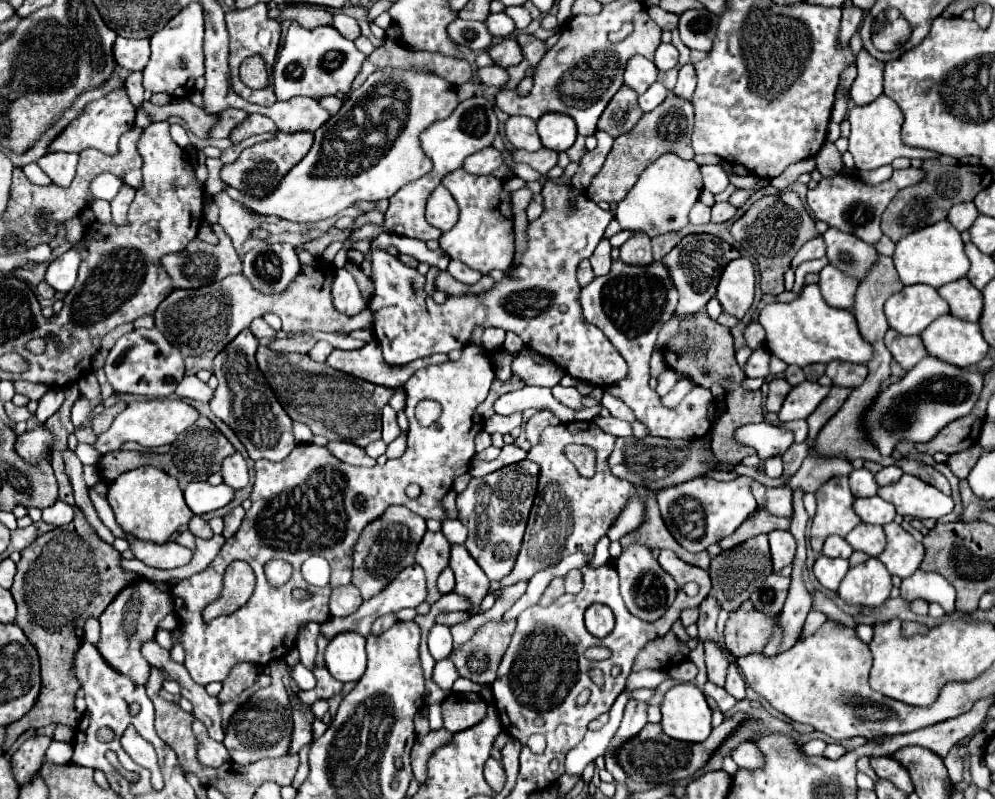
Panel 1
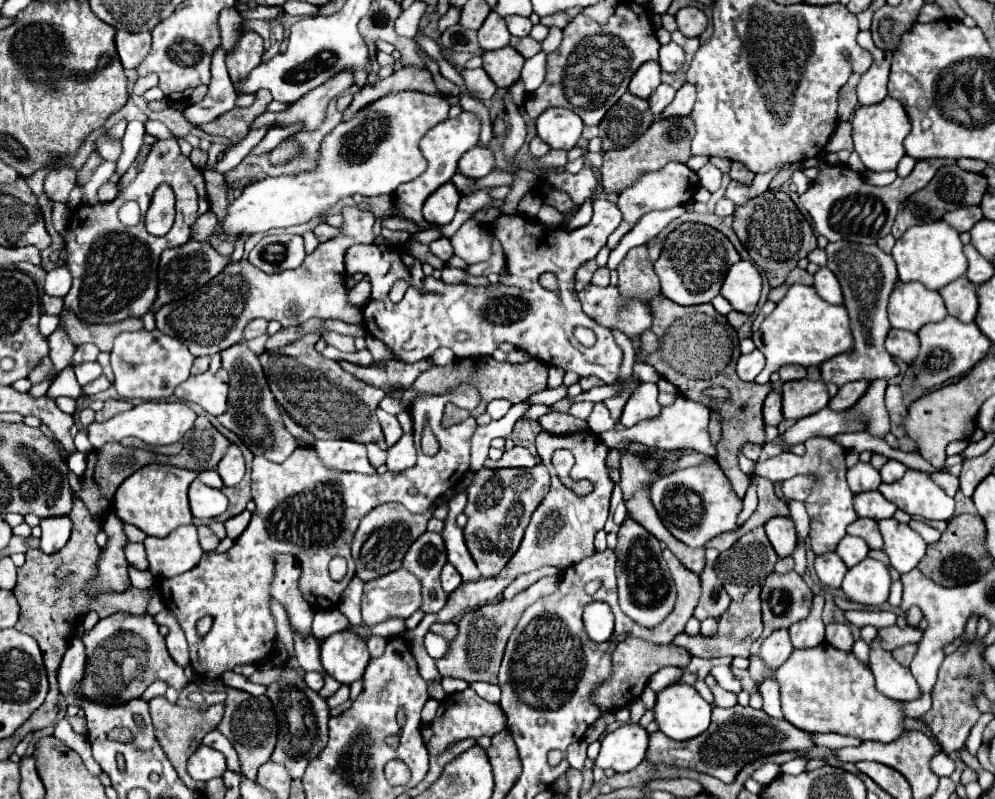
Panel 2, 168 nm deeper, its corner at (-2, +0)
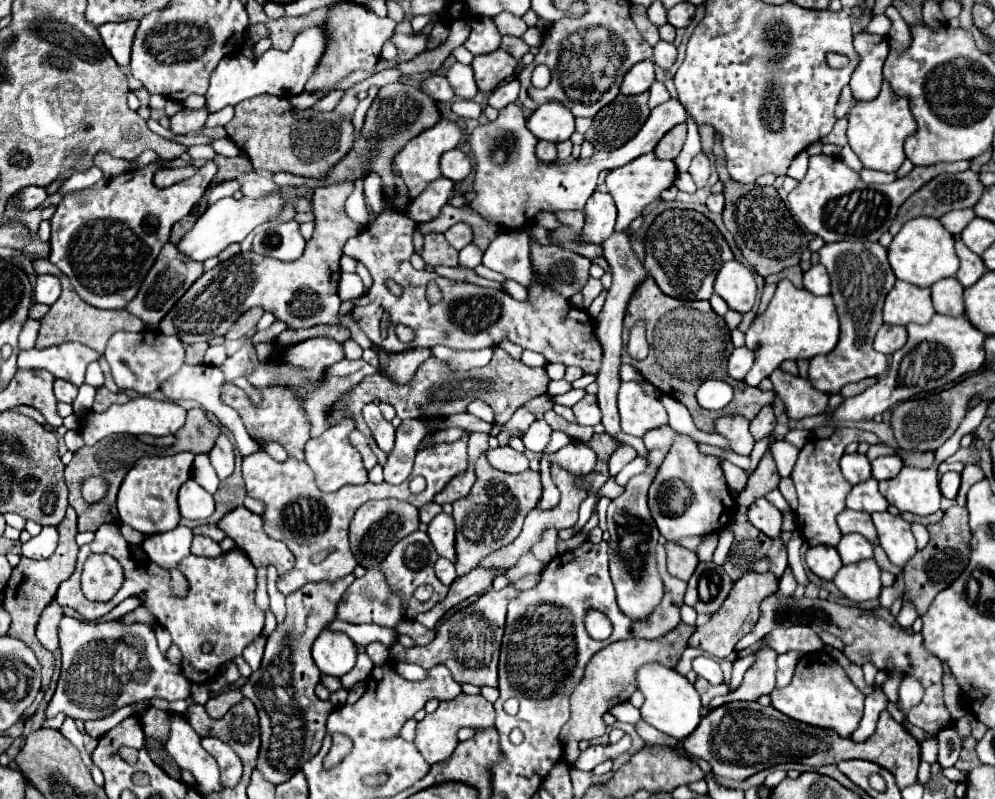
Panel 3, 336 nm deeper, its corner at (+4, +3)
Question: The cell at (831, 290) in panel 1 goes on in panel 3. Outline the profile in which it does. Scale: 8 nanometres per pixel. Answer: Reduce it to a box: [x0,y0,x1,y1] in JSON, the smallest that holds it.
[803,263,831,295]

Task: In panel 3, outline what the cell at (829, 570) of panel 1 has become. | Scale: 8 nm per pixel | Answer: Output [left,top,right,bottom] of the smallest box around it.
[805,545,843,581]

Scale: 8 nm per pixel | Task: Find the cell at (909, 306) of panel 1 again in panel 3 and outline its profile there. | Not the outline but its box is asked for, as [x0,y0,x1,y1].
[883,281,935,325]

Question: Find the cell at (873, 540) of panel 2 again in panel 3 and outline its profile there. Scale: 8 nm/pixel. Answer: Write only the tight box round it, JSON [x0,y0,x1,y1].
[837,509,877,543]

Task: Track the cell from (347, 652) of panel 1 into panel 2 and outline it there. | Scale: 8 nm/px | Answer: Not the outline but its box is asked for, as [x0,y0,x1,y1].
[321,632,369,684]

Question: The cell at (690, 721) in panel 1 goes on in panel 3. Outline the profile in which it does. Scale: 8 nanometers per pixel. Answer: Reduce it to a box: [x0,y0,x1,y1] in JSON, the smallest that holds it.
[637,663,703,739]

